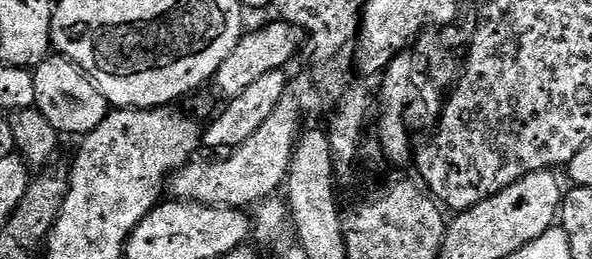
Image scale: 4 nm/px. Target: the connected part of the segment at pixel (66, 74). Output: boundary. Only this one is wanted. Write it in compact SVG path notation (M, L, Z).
M64 58L56 59L50 59L40 65L39 71L45 77L41 77L40 74L34 75L37 95L35 108L41 112L43 118L47 118L57 133L70 132L71 135L77 136L76 138L83 138L91 130L95 130L95 126L99 126L99 122L103 122L103 118L109 115L111 105L76 64Z

